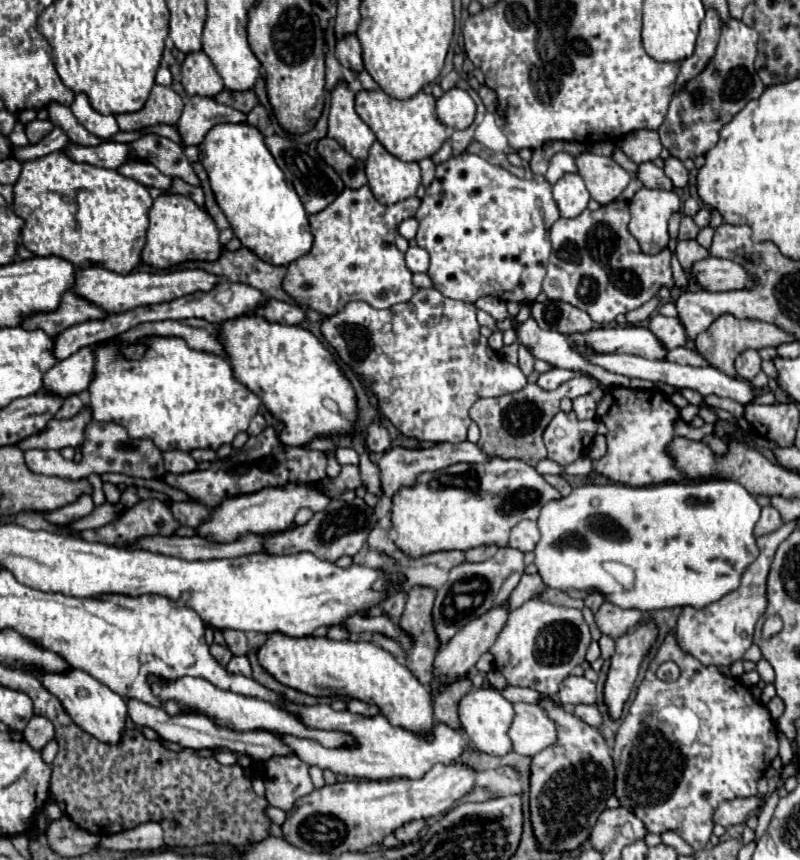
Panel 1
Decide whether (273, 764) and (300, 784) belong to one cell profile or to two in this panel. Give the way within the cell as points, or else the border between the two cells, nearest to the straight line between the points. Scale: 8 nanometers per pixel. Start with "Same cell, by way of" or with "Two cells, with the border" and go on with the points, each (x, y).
Same cell, by way of (304, 779)

